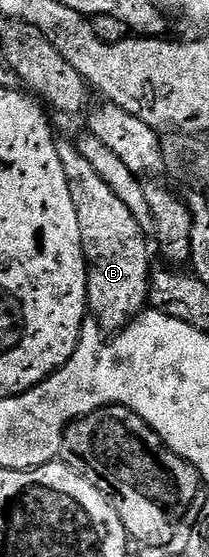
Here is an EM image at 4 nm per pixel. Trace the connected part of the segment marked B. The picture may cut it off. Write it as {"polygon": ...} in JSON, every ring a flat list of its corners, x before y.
{"polygon":[[58,137,55,138,54,144,56,145,56,153,60,157,60,165,64,169,64,177,68,177,68,193,72,193,72,205,76,205,76,222,80,224,80,241,82,242,84,257,86,258,86,301,93,318,97,319,98,326,102,328,103,332,117,333,128,326,131,319,141,315,147,306,150,297,150,272,152,270,150,251,152,255,152,247,148,242,147,232,143,231,141,225,136,221,136,217,132,217,131,211,128,210,128,205,124,205,124,201,120,201,120,197,116,197,116,193,112,193,112,189,108,189,107,183,100,178,100,173,96,173,96,169,92,169,92,164,85,157,80,157,80,149,77,142,73,138,62,139,62,137]]}

